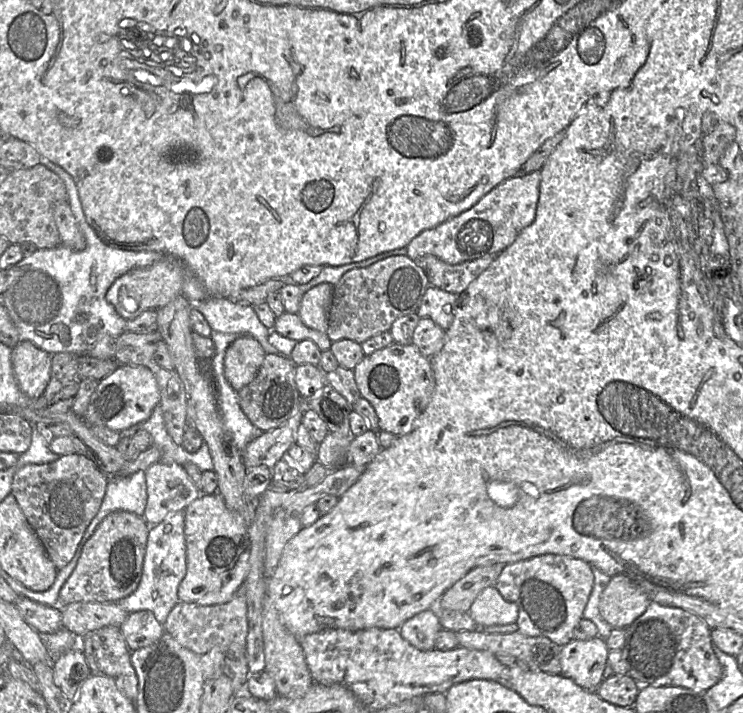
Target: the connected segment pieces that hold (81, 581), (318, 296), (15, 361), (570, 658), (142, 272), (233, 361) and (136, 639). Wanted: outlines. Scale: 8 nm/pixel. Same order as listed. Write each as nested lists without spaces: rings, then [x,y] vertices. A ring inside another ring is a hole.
[[[114,511],[98,525],[85,543],[78,562],[59,592],[63,607],[74,602],[118,603],[137,588],[145,556],[149,526],[146,520],[127,511]]]
[[[321,283],[303,294],[298,316],[309,328],[326,333],[334,286]]]
[[[28,340],[12,347],[11,362],[20,390],[31,399],[39,398],[50,380],[52,354]]]
[[[599,636],[589,640],[572,639],[561,647],[561,675],[586,690],[595,691],[603,680],[608,653],[605,639]]]
[[[169,257],[170,260],[157,261],[143,268],[133,268],[112,283],[105,297],[120,316],[126,320],[135,318],[145,310],[159,309],[182,295],[185,267],[179,257]]]
[[[251,335],[239,336],[228,347],[224,357],[224,374],[236,392],[255,378],[265,355],[259,341]]]
[[[151,611],[129,613],[120,631],[130,651],[154,644],[165,632]]]

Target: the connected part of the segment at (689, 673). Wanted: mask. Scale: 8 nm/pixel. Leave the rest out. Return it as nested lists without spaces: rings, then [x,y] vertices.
[[[650,601],[646,611],[625,628],[623,657],[635,682],[648,686],[676,686],[705,693],[722,678],[723,669],[714,652],[711,629],[697,615],[678,607]]]

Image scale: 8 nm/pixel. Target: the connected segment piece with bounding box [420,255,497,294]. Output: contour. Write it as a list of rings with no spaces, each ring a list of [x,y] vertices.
[[[426,255],[420,264],[426,271],[430,286],[461,294],[482,274],[497,255],[486,255],[461,264],[448,264],[434,255]]]

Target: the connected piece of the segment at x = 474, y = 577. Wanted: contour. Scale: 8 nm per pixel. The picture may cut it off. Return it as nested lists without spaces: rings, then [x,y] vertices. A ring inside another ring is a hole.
[[[492,564],[473,568],[444,592],[437,607],[444,610],[468,612],[479,593],[495,586],[506,564]]]

